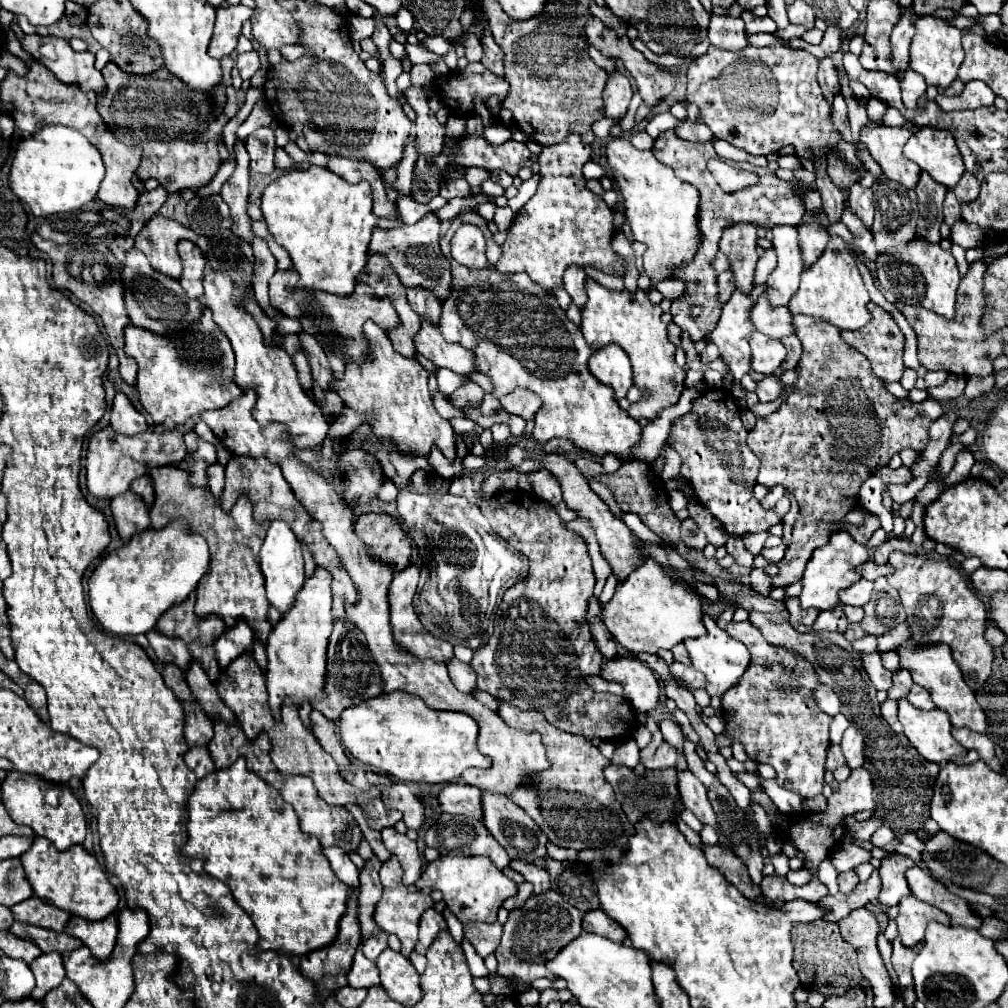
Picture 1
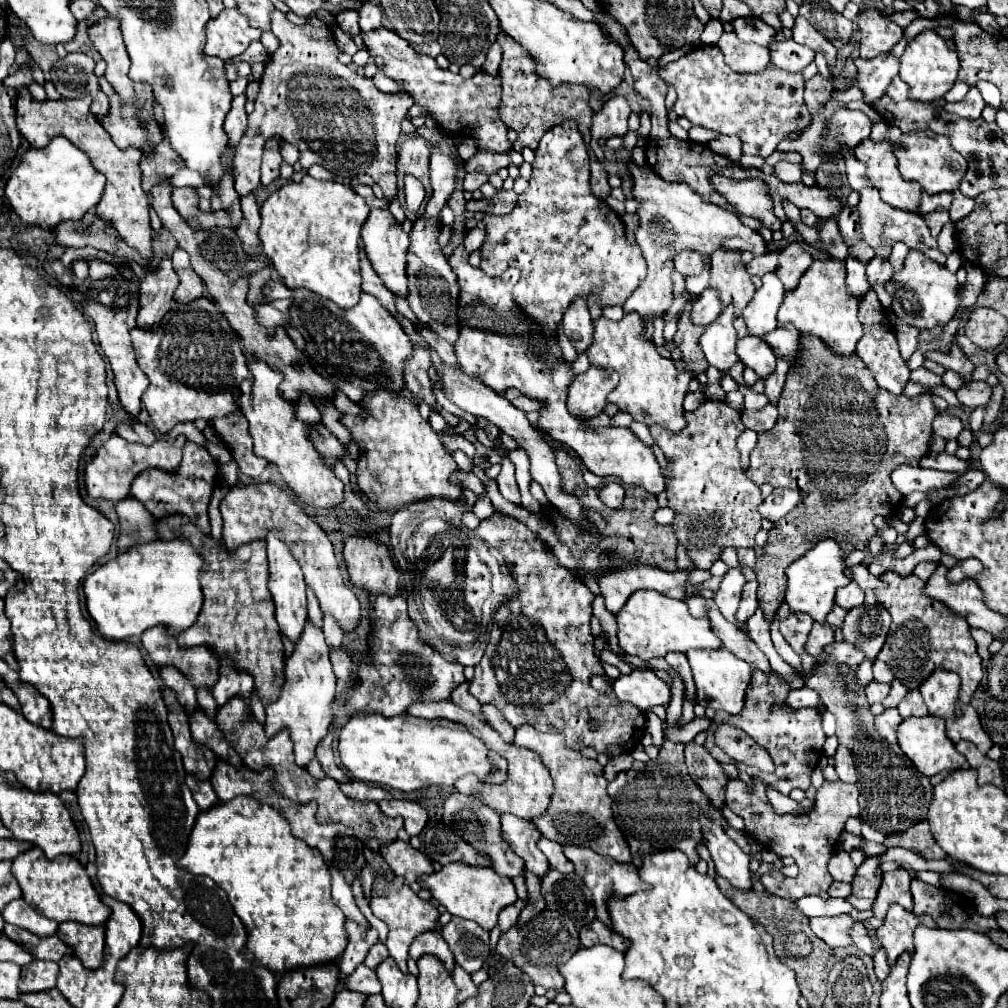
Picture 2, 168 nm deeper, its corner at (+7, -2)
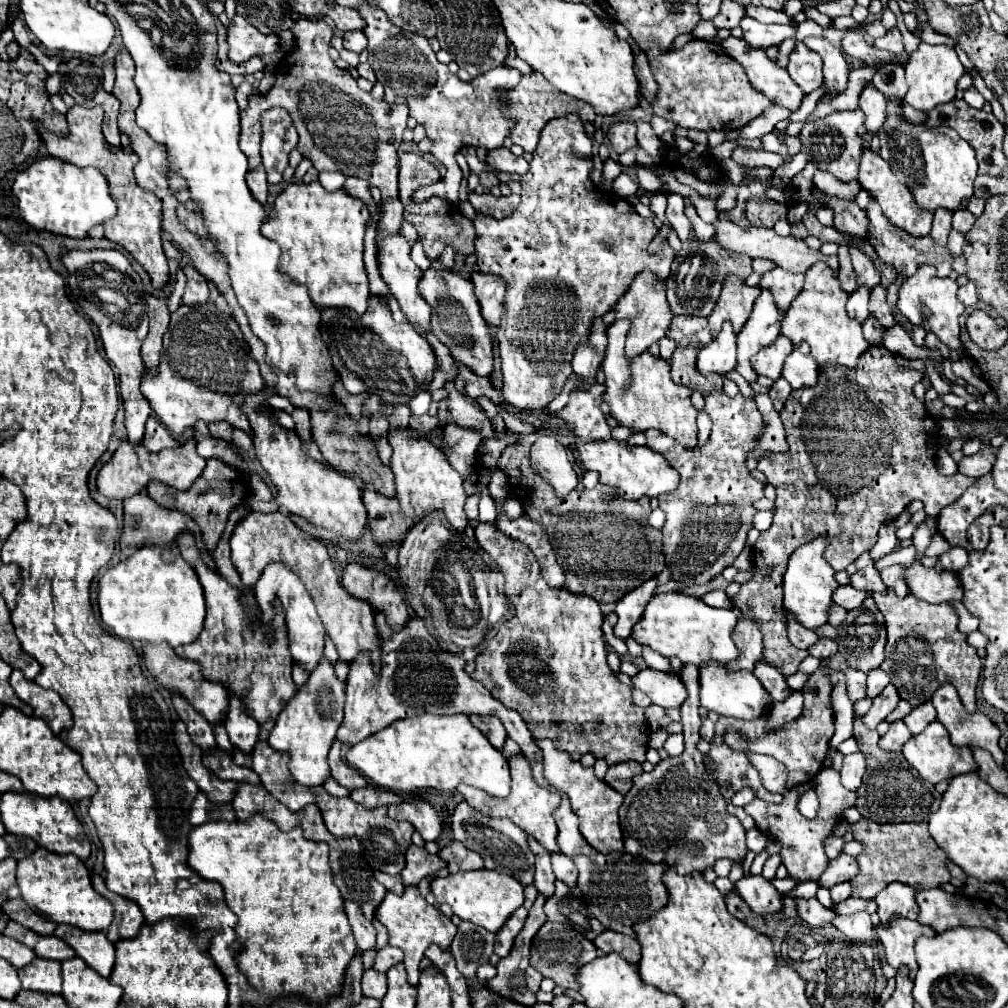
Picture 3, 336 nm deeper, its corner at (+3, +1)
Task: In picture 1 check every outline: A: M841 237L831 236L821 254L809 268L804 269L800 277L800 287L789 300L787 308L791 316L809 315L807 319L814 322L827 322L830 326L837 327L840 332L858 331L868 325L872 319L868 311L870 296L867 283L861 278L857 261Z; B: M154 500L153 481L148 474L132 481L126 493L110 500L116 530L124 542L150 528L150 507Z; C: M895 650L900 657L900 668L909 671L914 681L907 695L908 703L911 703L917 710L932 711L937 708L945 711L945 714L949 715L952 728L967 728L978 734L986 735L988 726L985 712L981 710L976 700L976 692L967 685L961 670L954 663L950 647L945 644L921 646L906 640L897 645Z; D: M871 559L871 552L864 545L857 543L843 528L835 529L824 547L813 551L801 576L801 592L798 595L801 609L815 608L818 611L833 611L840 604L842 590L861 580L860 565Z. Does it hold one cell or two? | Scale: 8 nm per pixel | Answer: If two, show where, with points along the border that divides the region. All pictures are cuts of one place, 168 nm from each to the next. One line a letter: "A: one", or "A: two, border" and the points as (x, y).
A: one
B: two, border (130, 489), (140, 498), (149, 508)
C: two, border (914, 684), (918, 684), (926, 690), (936, 707)
D: one

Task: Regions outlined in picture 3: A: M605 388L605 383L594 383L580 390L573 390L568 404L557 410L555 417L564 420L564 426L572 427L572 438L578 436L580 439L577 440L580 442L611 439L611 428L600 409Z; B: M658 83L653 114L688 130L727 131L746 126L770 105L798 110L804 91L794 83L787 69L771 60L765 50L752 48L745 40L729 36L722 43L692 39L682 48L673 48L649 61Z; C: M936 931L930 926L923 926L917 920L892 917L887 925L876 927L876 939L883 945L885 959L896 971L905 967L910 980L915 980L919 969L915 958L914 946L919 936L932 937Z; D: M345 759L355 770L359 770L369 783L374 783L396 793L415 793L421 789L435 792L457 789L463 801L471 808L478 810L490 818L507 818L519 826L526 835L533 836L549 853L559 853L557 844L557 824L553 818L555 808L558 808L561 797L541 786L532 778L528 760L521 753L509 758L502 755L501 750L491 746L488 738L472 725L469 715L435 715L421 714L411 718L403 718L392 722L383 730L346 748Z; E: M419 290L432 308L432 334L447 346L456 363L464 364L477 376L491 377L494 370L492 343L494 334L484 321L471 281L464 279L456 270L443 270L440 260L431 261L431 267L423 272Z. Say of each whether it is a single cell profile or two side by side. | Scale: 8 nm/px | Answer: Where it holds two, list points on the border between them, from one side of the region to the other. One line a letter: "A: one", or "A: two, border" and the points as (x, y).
A: one
B: two, border (721, 43), (722, 48), (742, 67), (747, 79), (767, 97), (771, 104)
C: one
D: two, border (508, 758), (510, 785), (509, 792), (504, 797), (492, 796), (463, 782), (457, 788)
E: one

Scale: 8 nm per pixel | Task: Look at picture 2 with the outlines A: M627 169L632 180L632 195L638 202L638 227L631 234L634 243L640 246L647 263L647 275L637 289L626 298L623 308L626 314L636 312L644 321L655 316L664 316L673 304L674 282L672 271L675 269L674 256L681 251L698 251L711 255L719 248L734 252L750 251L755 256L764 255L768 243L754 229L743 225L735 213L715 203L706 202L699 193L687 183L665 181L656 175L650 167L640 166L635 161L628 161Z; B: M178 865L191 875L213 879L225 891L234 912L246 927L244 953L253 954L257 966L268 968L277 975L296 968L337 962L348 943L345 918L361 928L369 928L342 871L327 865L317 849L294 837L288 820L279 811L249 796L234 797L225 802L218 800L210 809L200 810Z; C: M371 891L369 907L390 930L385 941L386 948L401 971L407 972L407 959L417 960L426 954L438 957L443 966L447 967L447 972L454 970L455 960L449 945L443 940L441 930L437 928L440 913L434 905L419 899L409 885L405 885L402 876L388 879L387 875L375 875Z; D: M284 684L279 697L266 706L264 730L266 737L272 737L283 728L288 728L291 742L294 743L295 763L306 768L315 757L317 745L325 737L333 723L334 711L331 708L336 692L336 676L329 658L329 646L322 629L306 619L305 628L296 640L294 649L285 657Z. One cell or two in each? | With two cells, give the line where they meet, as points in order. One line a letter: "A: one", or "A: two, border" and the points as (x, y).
A: one
B: two, border (328, 865), (330, 896), (345, 917)
C: two, border (436, 928), (420, 932), (411, 941), (408, 947), (409, 957)
D: one

